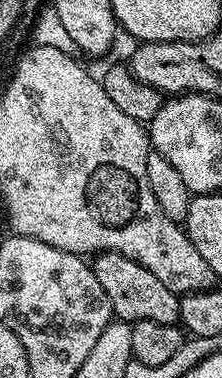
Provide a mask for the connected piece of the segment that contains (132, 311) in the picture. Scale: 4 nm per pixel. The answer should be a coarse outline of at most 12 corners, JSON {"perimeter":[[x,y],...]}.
{"perimeter":[[94,254],[112,314],[178,322],[180,296],[135,260]]}

